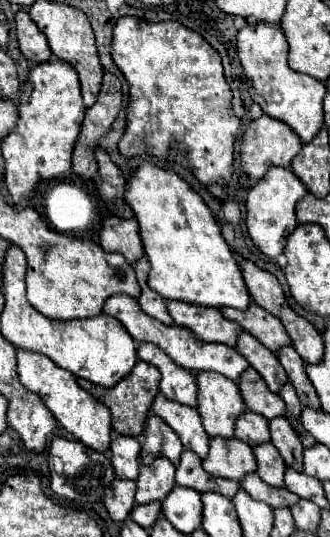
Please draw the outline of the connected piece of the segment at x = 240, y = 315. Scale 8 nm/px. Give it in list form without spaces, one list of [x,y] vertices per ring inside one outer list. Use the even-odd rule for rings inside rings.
[[[254,302],[244,312],[232,310],[232,308],[230,310],[222,308],[222,314],[224,314],[224,318],[228,318],[232,322],[238,322],[248,334],[258,338],[272,352],[278,352],[280,348],[292,344],[292,340],[290,340],[288,332],[284,330],[282,322]]]

